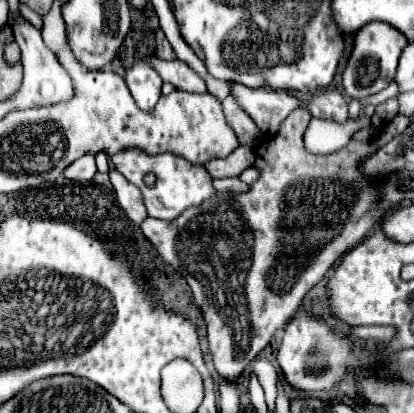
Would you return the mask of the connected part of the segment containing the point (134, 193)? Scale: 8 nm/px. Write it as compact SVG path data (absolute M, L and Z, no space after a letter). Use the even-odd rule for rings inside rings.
M115 169L109 171L109 179L111 179L111 185L117 193L117 201L121 205L121 209L127 213L127 217L141 225L141 221L147 219L147 209L143 205L143 195L139 191L139 187L135 187L133 183L129 183L121 173L117 173Z

